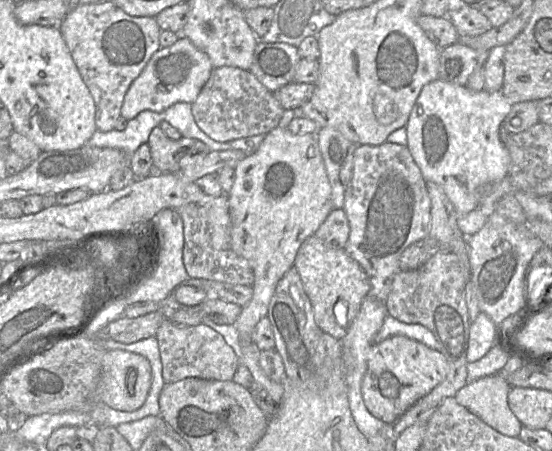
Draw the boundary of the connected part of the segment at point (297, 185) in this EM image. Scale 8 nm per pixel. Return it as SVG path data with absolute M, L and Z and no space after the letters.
M277 126L267 133L259 148L247 155L234 168L235 179L227 195L231 219L231 247L245 258L254 272L253 296L242 307L234 325L238 330L241 345L251 345L252 333L257 323L267 316L268 306L278 281L293 267L301 244L315 235L329 213L333 210L332 188L315 134L295 135L287 128Z

